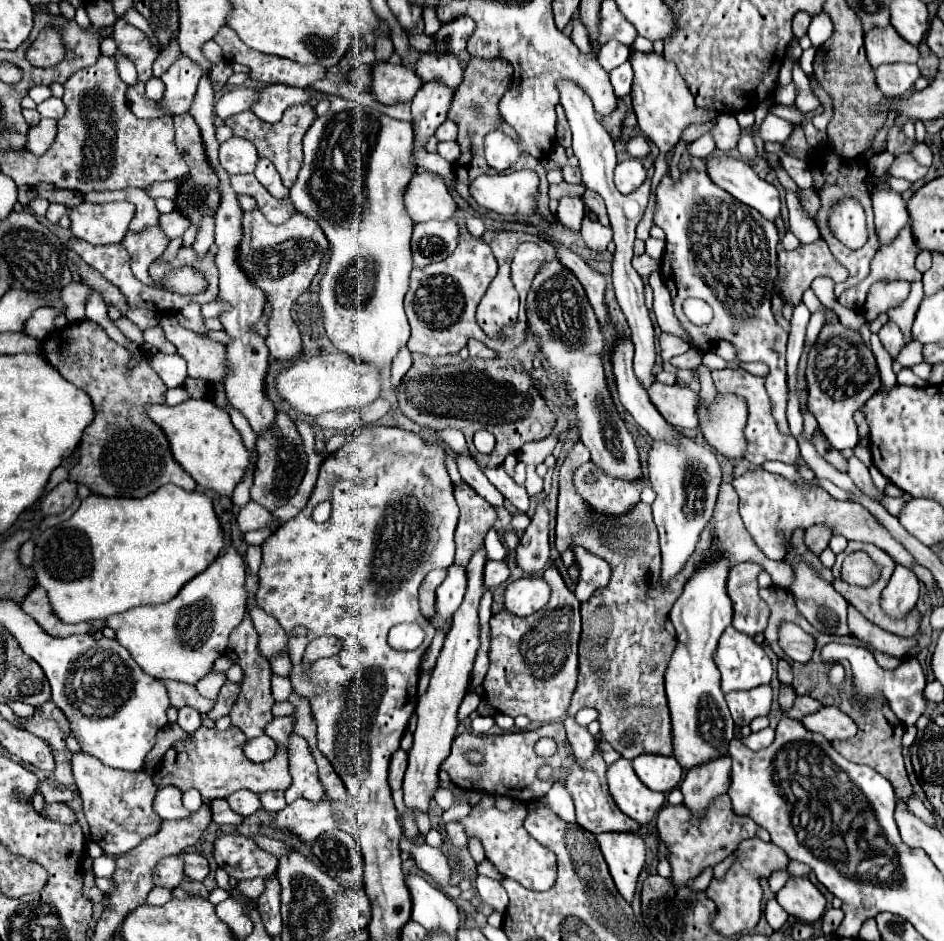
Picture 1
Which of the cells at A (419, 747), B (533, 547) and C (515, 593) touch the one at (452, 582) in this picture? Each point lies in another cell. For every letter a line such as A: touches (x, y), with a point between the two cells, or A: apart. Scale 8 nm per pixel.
A: touches (463, 595)
B: apart
C: apart

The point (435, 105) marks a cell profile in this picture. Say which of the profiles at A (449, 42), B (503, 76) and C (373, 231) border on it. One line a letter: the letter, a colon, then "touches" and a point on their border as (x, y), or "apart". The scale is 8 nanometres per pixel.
A: apart
B: touches (450, 104)
C: touches (414, 137)

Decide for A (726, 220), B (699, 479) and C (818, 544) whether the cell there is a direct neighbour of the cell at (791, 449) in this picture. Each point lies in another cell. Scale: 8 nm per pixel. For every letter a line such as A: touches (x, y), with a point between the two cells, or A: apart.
A: touches (772, 410)
B: apart
C: apart

